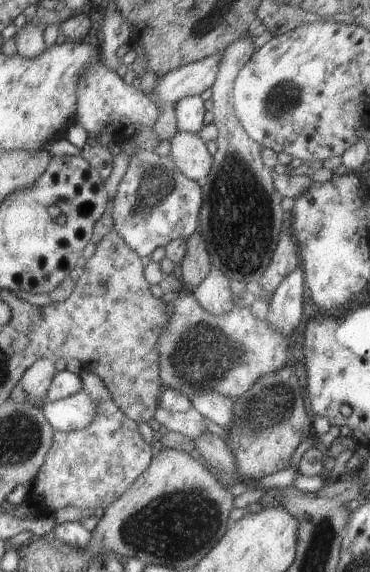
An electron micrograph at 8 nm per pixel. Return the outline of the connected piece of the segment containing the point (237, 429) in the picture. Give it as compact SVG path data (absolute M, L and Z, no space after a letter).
M291 364L283 366L273 373L267 373L259 377L251 387L239 395L233 401L233 419L231 427L225 429L227 432L227 447L233 452L235 467L242 480L257 481L260 477L271 475L281 469L286 469L290 465L295 449L305 437L313 434L313 418L307 414L303 397L305 395L305 384L299 381L299 373Z

